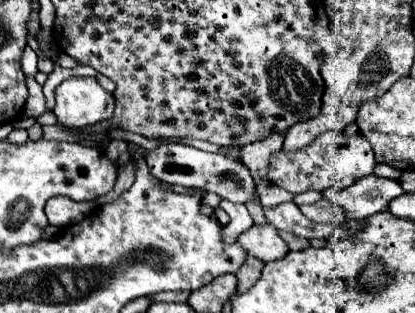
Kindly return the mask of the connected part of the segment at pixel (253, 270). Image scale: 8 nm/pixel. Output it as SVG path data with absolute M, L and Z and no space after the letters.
M248 256L246 260L244 260L244 264L242 264L242 268L236 272L236 276L238 276L238 282L240 282L240 286L238 286L238 294L242 294L242 292L246 292L258 278L260 278L260 272L262 272L262 268L264 268L264 262L260 262L260 260L254 260L252 256Z

